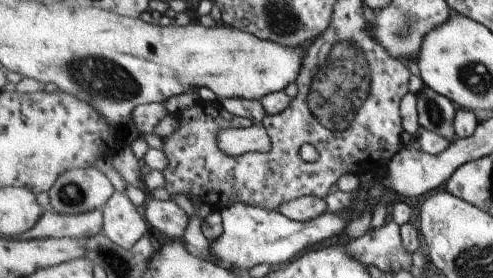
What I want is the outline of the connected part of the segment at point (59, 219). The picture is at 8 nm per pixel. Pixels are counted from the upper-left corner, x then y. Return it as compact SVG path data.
M103 209L84 214L61 214L46 212L35 228L19 237L20 240L69 237L88 239L103 233Z

